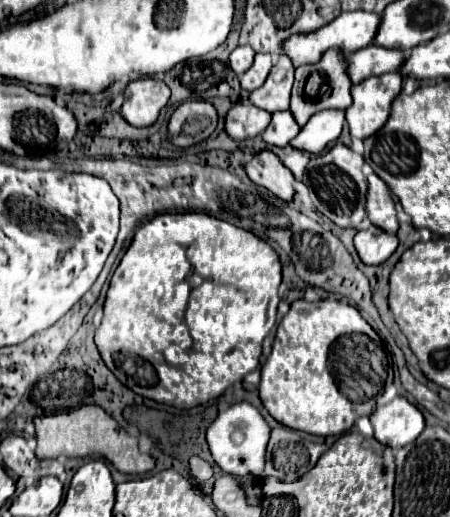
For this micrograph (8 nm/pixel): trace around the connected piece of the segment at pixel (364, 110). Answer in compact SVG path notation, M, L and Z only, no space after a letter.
M386 73L352 85L352 105L346 109L346 121L354 139L366 139L382 129L400 85L400 73Z

